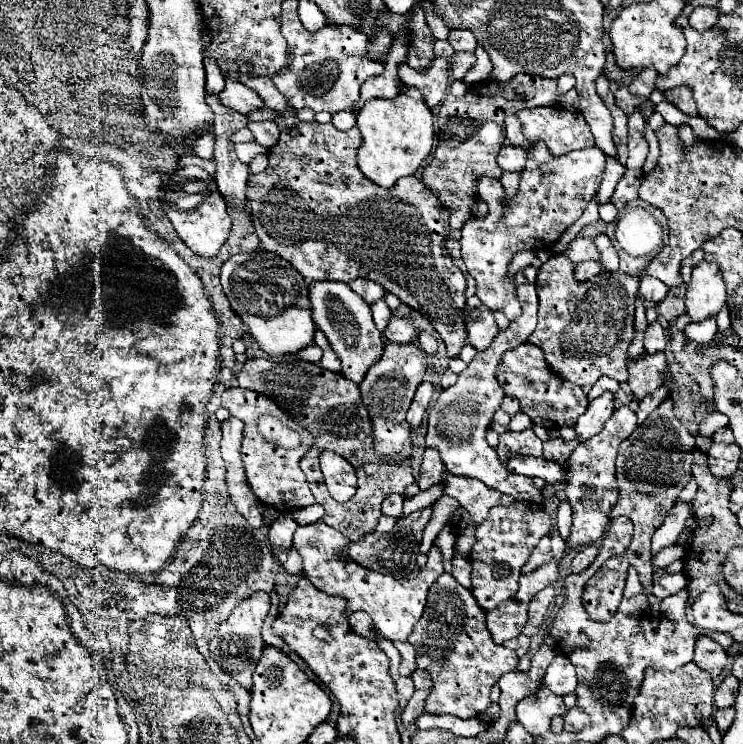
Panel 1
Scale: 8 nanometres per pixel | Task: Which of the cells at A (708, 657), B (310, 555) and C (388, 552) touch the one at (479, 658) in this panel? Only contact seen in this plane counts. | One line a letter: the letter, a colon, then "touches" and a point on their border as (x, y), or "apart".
A: apart
B: touches (424, 606)
C: apart

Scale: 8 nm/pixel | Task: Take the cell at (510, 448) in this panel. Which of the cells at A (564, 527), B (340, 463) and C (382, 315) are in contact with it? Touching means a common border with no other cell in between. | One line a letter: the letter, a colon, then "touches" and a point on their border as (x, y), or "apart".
A: apart
B: apart
C: apart

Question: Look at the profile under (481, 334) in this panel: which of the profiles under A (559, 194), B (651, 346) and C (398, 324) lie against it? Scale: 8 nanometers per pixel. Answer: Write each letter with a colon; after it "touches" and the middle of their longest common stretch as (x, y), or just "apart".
A: touches (483, 303)
B: apart
C: apart

